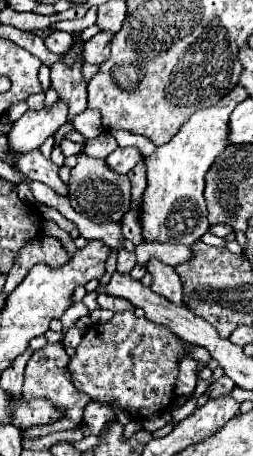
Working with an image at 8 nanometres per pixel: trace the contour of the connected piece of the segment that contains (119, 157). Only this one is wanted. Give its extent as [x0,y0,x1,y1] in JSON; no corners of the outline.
[107,147,143,173]

